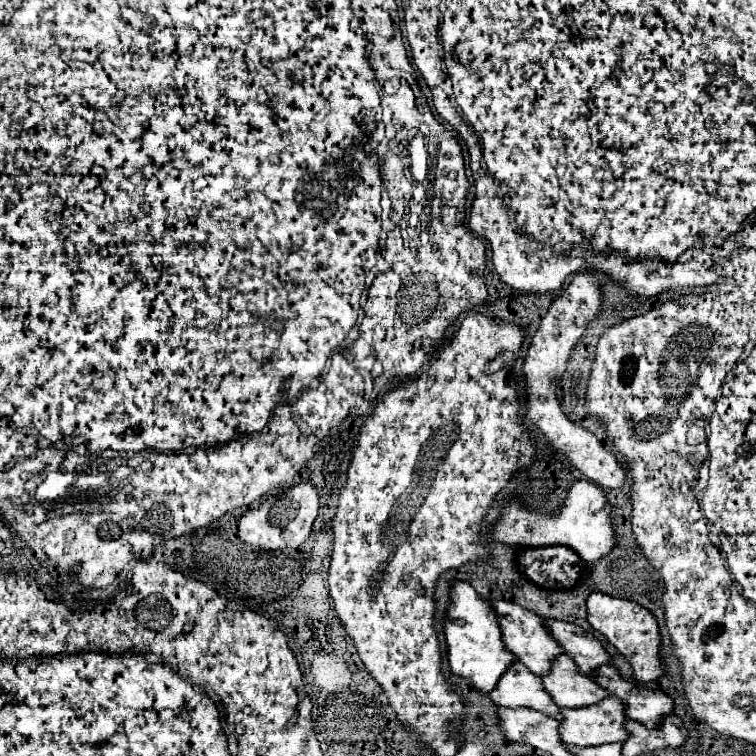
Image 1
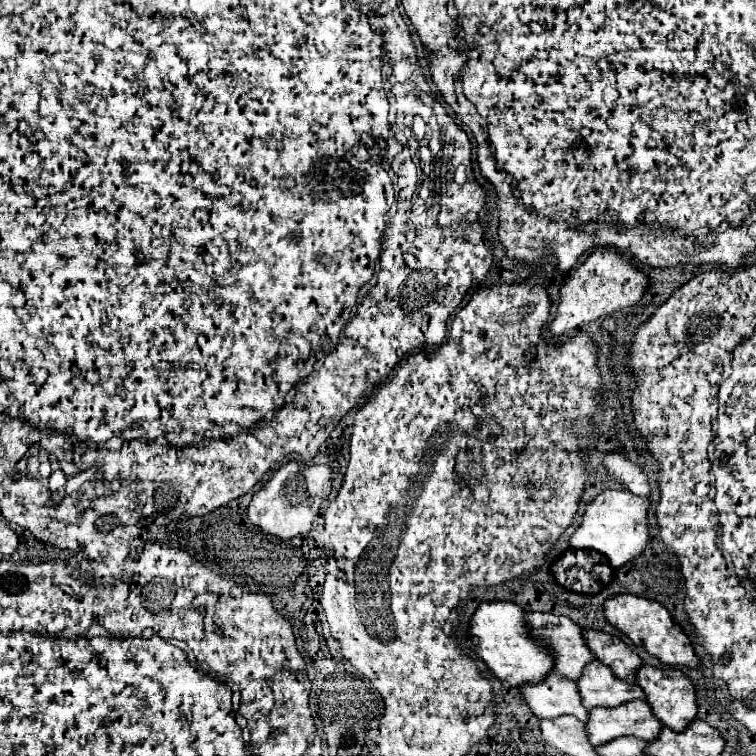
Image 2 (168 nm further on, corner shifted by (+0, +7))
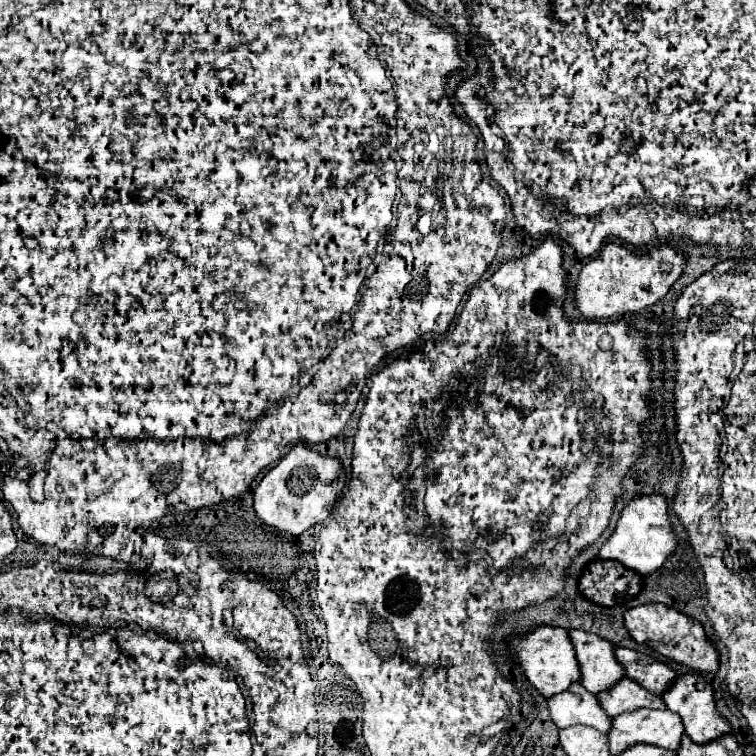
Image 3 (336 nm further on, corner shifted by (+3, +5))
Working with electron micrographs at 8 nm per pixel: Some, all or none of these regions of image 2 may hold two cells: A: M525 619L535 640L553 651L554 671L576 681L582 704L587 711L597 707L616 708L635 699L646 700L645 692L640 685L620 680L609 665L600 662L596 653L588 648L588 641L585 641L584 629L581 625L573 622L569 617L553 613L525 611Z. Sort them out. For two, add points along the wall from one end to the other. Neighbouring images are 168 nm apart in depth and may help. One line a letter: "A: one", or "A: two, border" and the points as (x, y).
A: two, border (597, 660), (592, 661), (576, 681)

